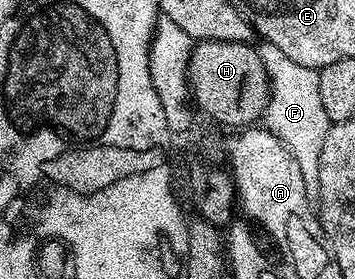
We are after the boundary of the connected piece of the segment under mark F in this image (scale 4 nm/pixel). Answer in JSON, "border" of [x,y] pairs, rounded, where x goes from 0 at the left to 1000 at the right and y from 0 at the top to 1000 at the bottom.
{"border":[[[741,154],[727,165],[727,179],[735,226],[746,226],[746,254],[763,272],[746,459],[794,505],[825,570],[837,570],[837,599],[848,599],[848,627],[859,642],[859,699],[876,724],[896,724],[904,527],[915,527],[915,484],[927,484],[938,444],[915,398],[896,258],[848,240],[848,226],[825,226],[825,211],[814,211],[792,168]]]}

